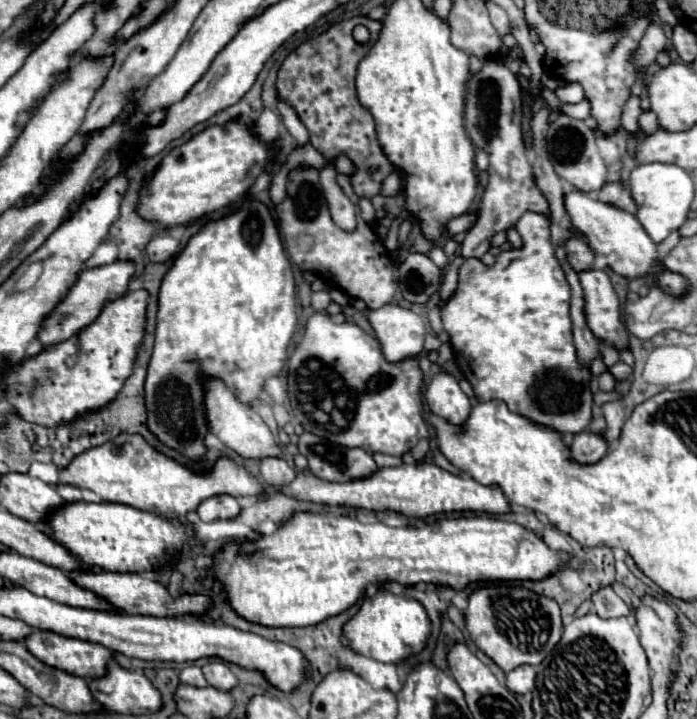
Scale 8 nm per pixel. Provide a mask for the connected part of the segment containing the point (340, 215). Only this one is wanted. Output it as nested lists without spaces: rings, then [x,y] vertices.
[[[327,164],[321,170],[321,188],[325,192],[325,200],[329,204],[329,212],[335,224],[343,228],[345,232],[353,232],[355,230],[355,206],[351,204],[351,200],[345,196],[345,192],[337,184],[335,174],[337,174],[335,166]]]

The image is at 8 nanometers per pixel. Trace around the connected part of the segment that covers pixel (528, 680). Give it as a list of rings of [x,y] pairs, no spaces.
[[[523,664],[507,674],[507,688],[515,694],[527,694],[535,688],[535,670],[529,664]]]

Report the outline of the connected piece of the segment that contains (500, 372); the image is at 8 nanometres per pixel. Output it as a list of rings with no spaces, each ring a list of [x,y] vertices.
[[[525,212],[519,222],[515,224],[515,230],[521,234],[523,246],[521,248],[511,248],[511,250],[503,250],[497,254],[497,262],[495,266],[485,266],[481,260],[465,260],[461,270],[459,270],[459,286],[455,290],[455,294],[449,298],[449,302],[445,304],[445,308],[441,310],[441,320],[445,330],[449,332],[451,338],[451,348],[455,354],[455,360],[463,372],[463,376],[469,380],[469,384],[475,390],[475,396],[479,402],[483,400],[503,400],[511,412],[523,414],[527,418],[531,418],[533,422],[545,424],[549,428],[555,428],[561,434],[577,434],[581,430],[587,428],[587,424],[591,422],[591,406],[593,406],[593,394],[591,394],[591,372],[589,368],[583,368],[577,364],[577,354],[575,354],[575,346],[573,346],[573,332],[571,332],[571,316],[569,316],[569,302],[571,302],[571,288],[569,282],[565,278],[565,272],[559,264],[559,260],[555,258],[555,250],[549,238],[549,218],[539,214],[539,212]]]

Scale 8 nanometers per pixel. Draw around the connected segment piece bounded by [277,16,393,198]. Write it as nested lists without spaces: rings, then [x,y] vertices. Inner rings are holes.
[[[355,16],[351,20],[343,20],[331,26],[327,32],[317,36],[315,52],[291,52],[279,68],[277,74],[277,94],[279,100],[287,102],[305,124],[311,136],[311,144],[317,152],[323,154],[325,160],[335,160],[339,154],[345,154],[355,164],[355,172],[351,174],[351,184],[357,196],[373,198],[379,194],[381,182],[393,172],[391,162],[383,154],[377,136],[375,136],[375,122],[367,108],[363,108],[355,94],[355,74],[361,58],[369,52],[369,48],[379,38],[383,24],[371,20],[367,16]],[[363,24],[371,32],[371,40],[367,44],[357,44],[351,36],[353,28]],[[375,166],[377,172],[369,172]]]

